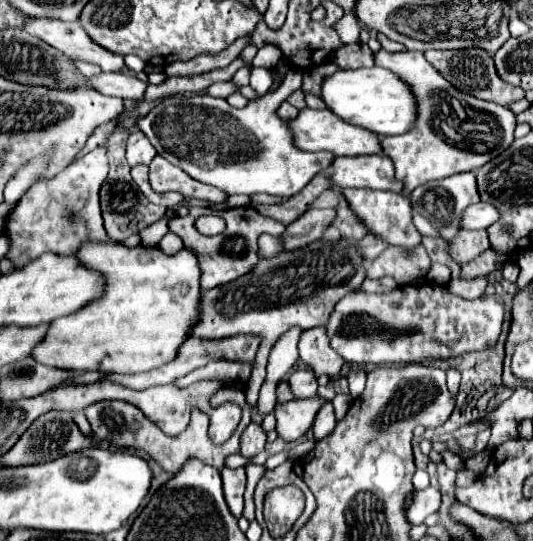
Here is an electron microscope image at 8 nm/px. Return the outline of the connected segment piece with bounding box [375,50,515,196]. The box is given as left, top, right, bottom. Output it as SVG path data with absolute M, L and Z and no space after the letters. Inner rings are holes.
M375 52L375 64L395 72L411 88L417 102L413 128L399 136L381 138L383 154L395 164L395 178L403 182L403 194L409 196L417 186L441 180L457 172L477 170L499 156L513 142L515 114L489 100L479 100L449 84L421 52Z

